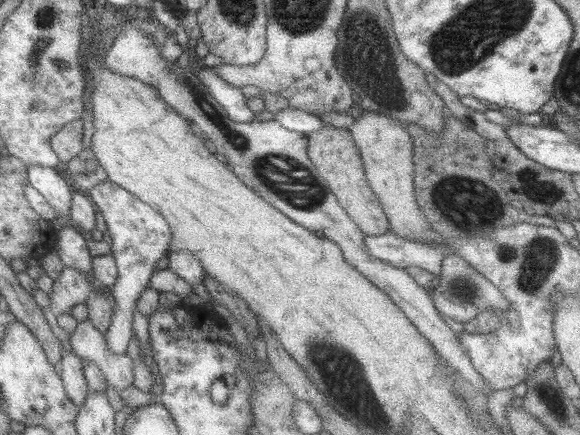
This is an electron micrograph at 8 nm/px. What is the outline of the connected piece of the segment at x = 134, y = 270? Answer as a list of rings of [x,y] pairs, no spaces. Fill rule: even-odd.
[[[113,181],[97,183],[85,193],[92,197],[92,201],[104,216],[110,239],[112,239],[111,254],[117,263],[118,270],[116,283],[109,287],[108,291],[115,301],[115,307],[111,324],[105,333],[106,344],[108,344],[108,350],[116,355],[125,355],[135,335],[132,330],[132,315],[137,309],[138,298],[149,287],[158,261],[168,255],[173,233],[171,225],[162,214]]]

